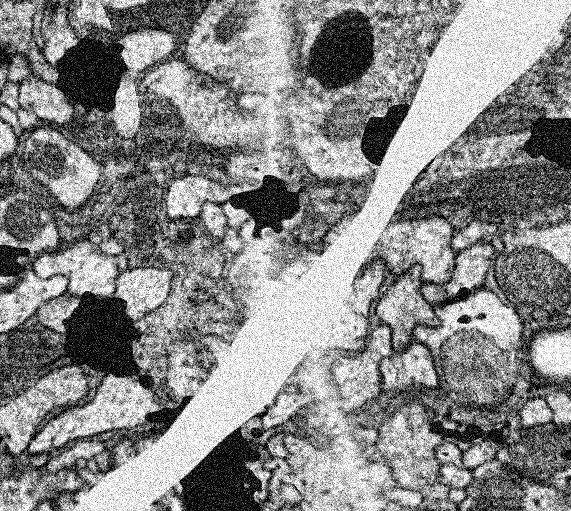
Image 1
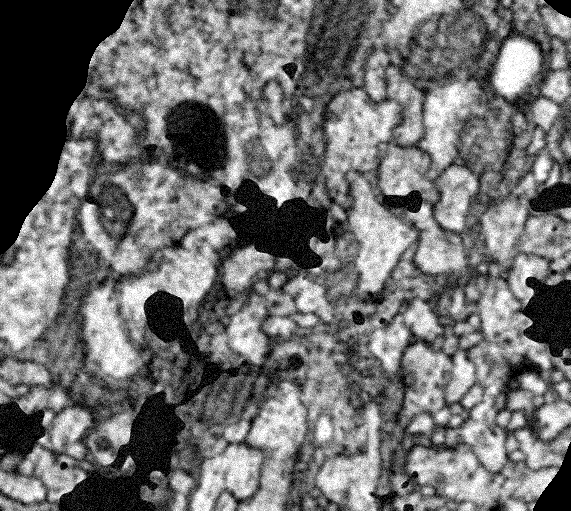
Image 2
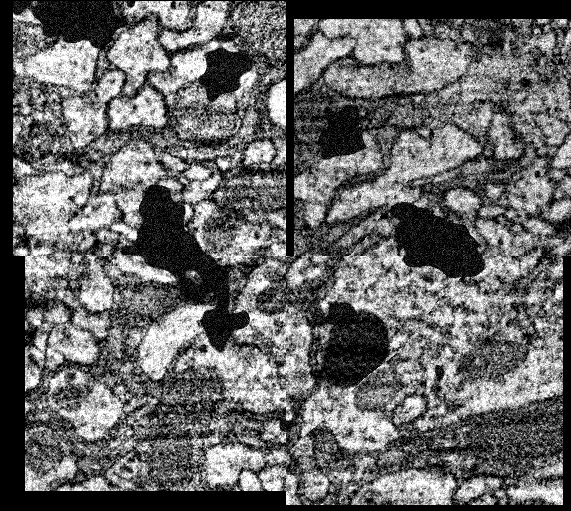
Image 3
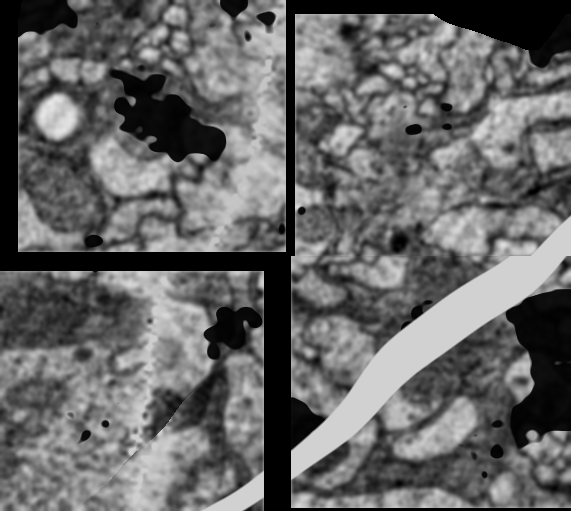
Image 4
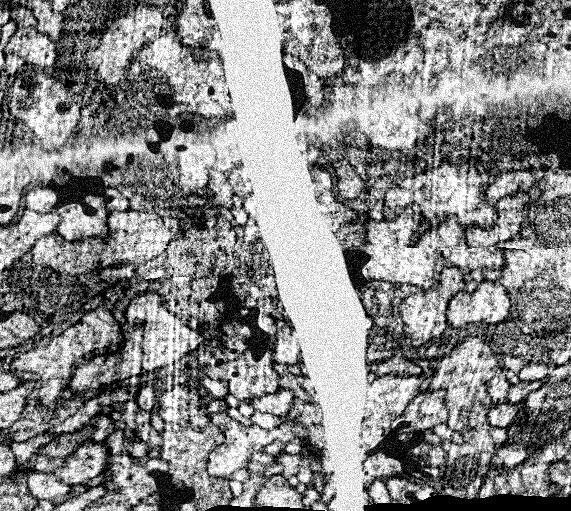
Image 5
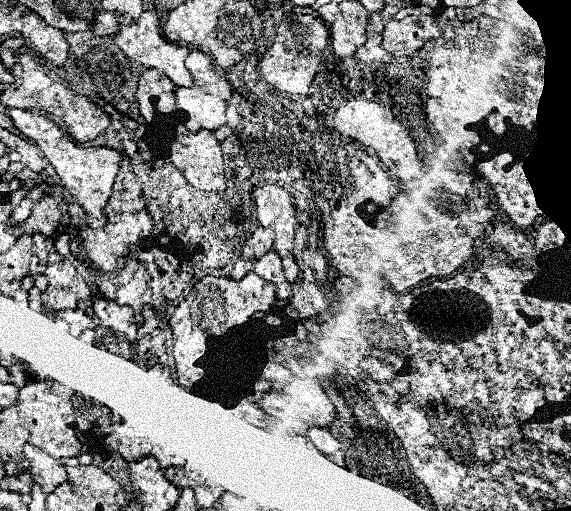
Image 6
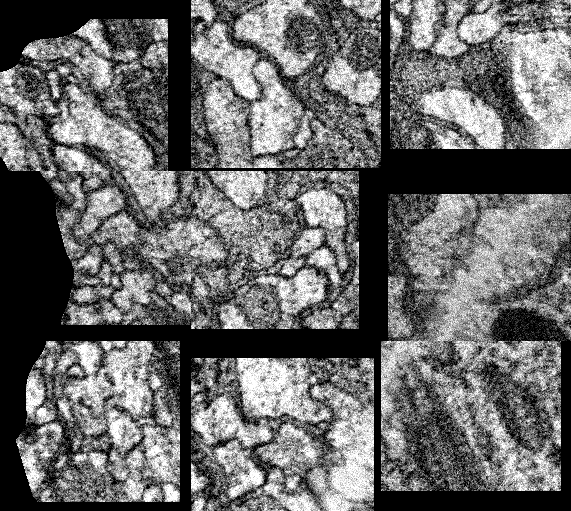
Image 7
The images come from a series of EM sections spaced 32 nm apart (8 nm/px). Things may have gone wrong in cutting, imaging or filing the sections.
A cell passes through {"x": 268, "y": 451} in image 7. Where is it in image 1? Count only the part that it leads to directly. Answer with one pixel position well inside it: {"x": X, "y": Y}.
{"x": 403, "y": 307}

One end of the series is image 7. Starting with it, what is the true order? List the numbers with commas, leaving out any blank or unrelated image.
7, 1, 6, 3, 4, 5, 2

